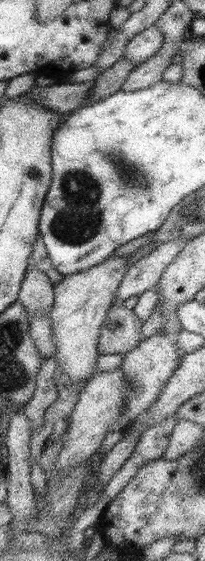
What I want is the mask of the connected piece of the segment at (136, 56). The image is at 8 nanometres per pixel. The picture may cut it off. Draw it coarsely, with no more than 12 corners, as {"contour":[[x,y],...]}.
{"contour":[[150,25],[134,35],[125,59],[146,63],[157,58],[163,33]]}

